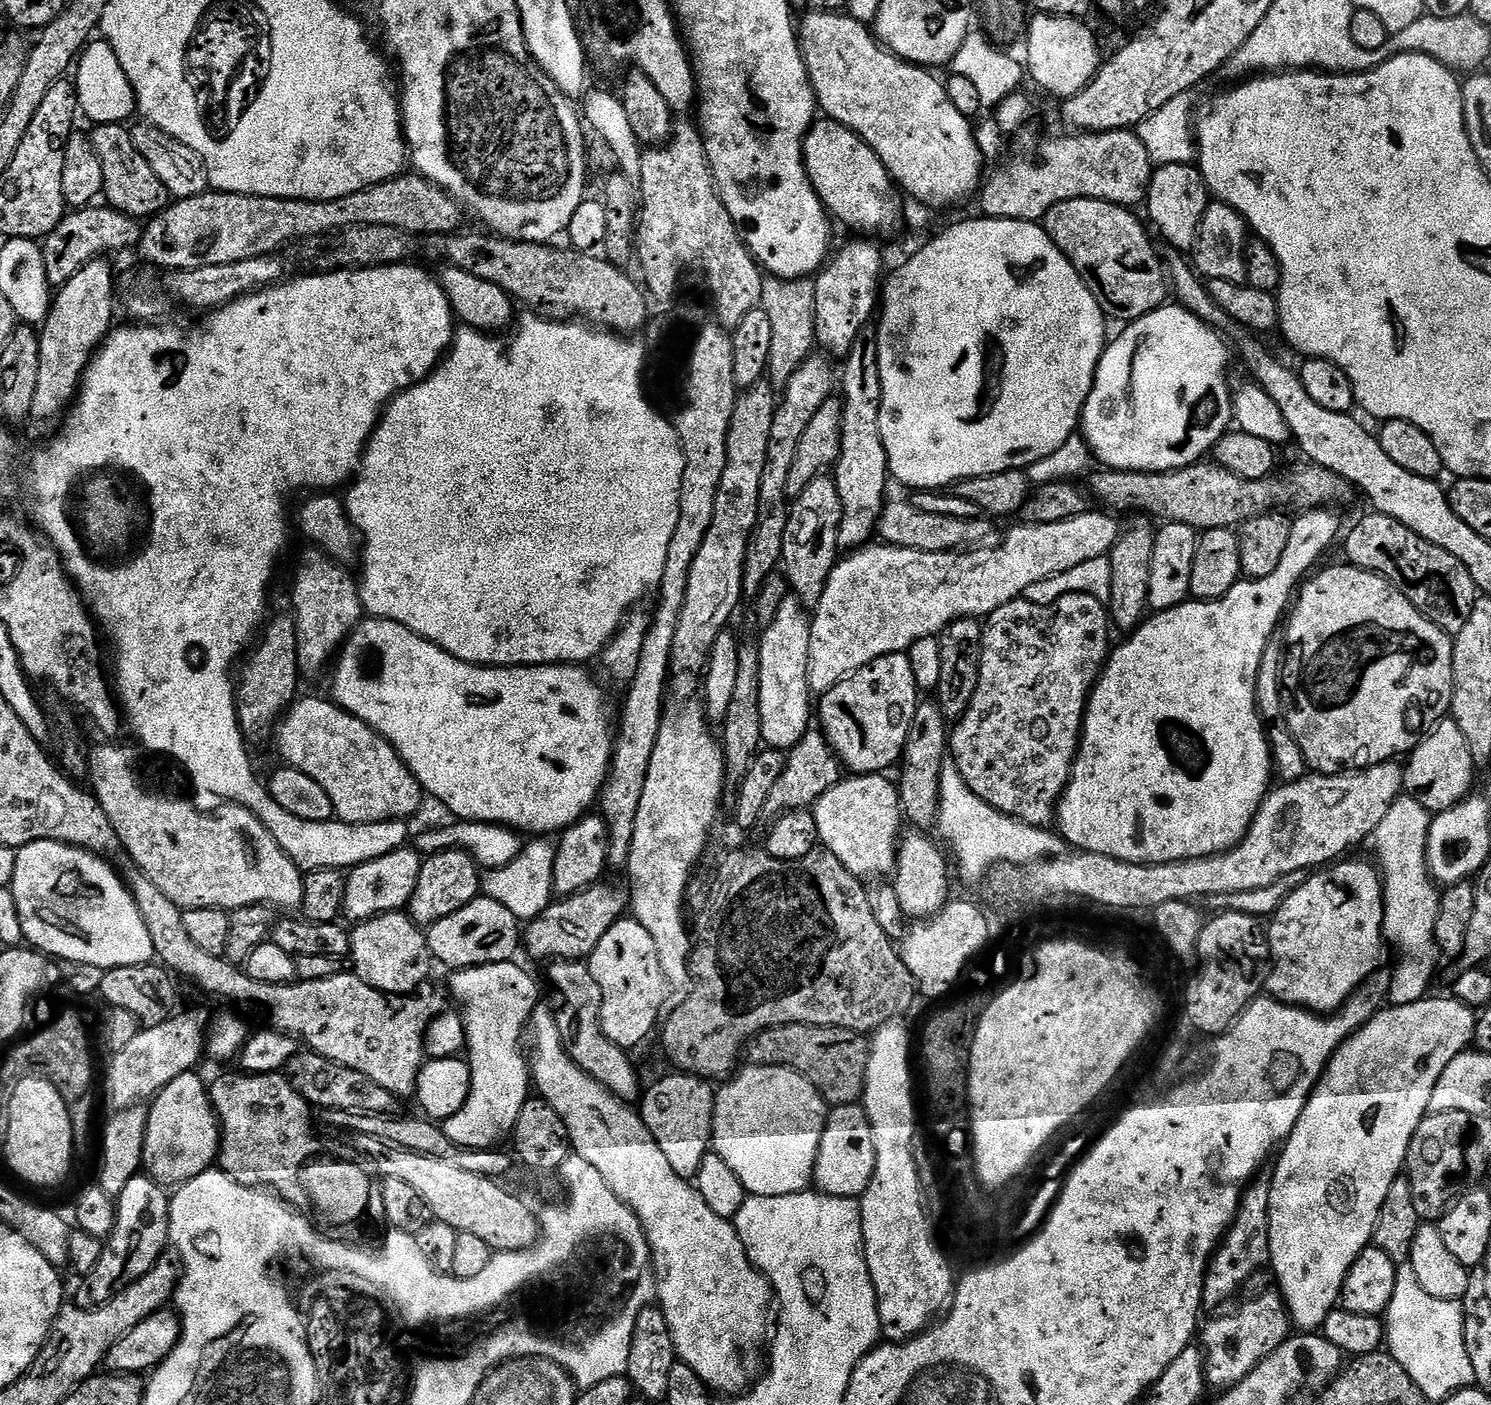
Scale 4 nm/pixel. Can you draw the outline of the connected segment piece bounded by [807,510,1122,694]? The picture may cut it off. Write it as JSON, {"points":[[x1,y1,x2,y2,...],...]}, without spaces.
{"points":[[1089,510,1056,523,1021,523,1005,536,1002,544,994,548,980,546,969,550,936,553,874,542,843,555,832,569,822,598,811,617,807,666,807,680,811,691,823,694,874,659,905,653,916,642,928,636,939,635,947,626,961,618,986,618,1002,605,1019,599,1032,584,1066,573,1088,560,1109,555,1122,528,1110,516,1111,513,1100,511,1102,512]]}

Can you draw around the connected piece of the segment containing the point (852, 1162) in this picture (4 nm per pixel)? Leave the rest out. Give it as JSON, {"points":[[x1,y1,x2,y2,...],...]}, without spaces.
{"points":[[859,1103,835,1105,827,1113,818,1158,814,1162,815,1187,827,1196,859,1198,870,1186,870,1178,874,1178,875,1165,874,1130,863,1107]]}

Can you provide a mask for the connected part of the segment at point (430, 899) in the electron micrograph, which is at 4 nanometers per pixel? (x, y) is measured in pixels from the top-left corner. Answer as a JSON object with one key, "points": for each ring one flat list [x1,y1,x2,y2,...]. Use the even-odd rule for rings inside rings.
{"points":[[448,849,429,855,421,863,418,884,406,910,416,924,429,928,462,906,468,905,479,896,481,890,480,868,471,853,464,849]]}

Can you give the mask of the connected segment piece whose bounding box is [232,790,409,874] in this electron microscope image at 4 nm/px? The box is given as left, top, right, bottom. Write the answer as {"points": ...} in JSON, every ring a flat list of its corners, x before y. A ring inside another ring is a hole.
{"points":[[268,790,264,791,262,798,257,798,254,802,238,798,232,802,250,810,262,826,270,831,270,836,278,846,282,847,283,852,306,874,318,869,351,870,358,865,373,861,374,858,396,852,405,847,409,841,406,826,408,824,403,819,379,823,346,823,333,818,312,822,287,812,274,800]]}

